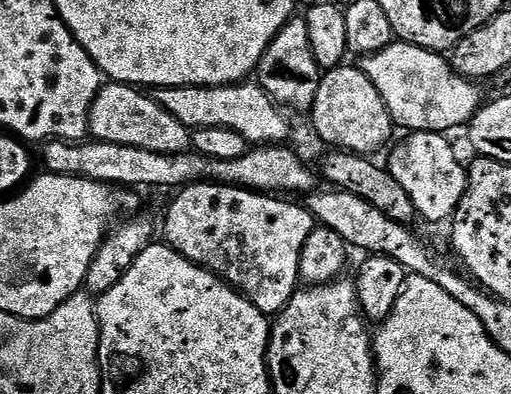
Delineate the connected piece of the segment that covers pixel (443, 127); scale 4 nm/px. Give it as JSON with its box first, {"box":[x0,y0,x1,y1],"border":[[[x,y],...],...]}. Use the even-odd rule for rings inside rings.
{"box":[361,41,485,133],"border":[[[396,41],[381,49],[381,53],[362,56],[361,69],[365,77],[377,85],[377,93],[381,93],[389,109],[392,124],[396,128],[404,127],[403,131],[407,133],[451,133],[466,128],[485,102],[485,96],[479,92],[478,82],[458,75],[440,52],[412,43]]]}

